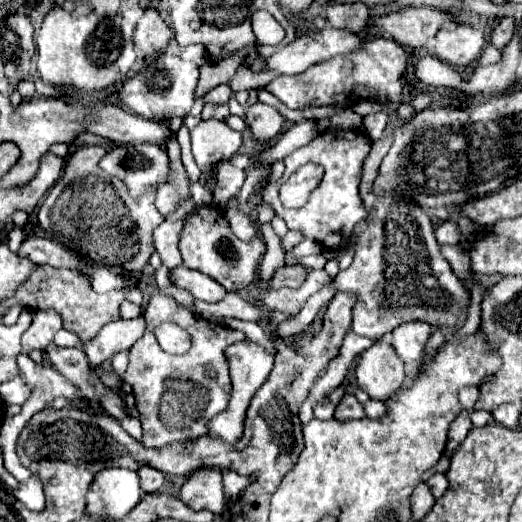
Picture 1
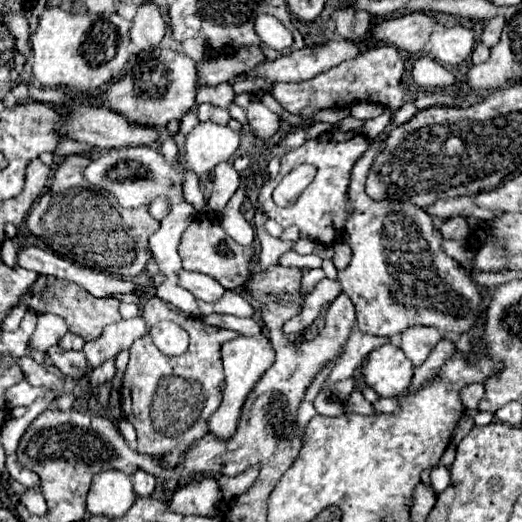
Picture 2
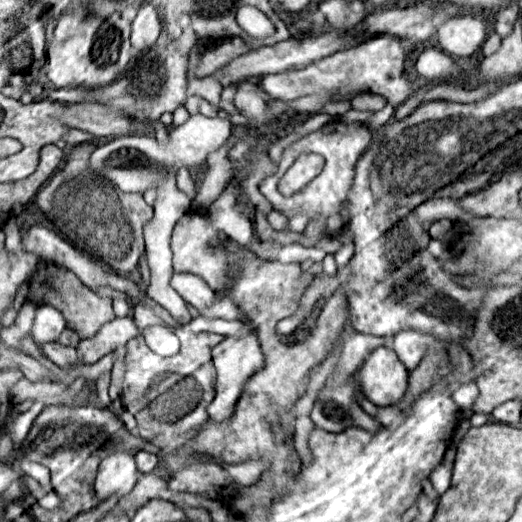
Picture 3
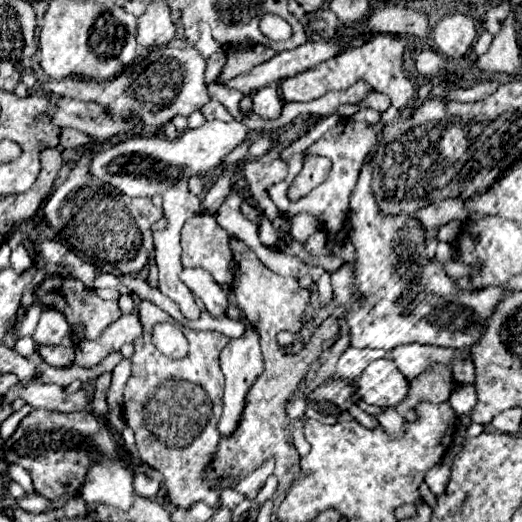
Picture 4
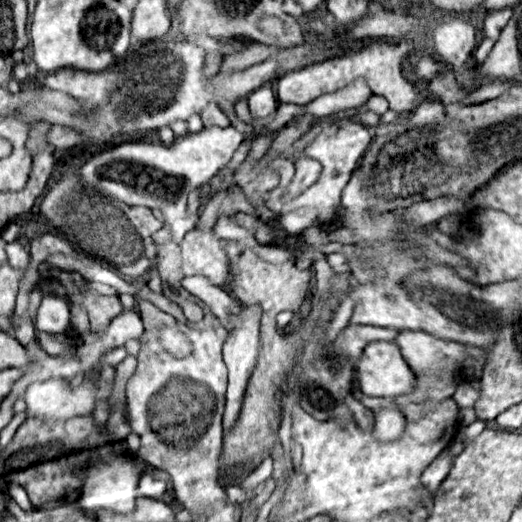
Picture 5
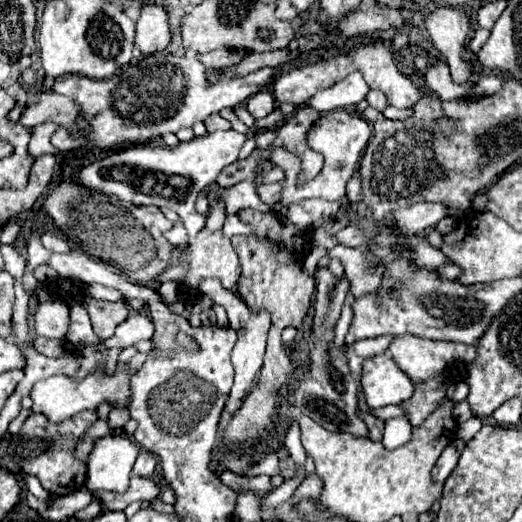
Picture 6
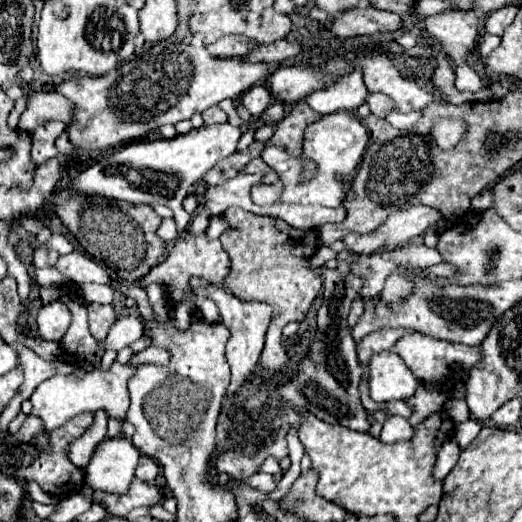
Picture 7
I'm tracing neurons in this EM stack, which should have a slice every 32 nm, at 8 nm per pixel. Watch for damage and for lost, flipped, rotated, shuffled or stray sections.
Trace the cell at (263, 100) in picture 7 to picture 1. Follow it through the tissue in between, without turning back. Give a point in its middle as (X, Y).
(265, 122)

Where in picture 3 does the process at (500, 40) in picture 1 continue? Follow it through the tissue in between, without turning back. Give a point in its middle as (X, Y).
(506, 19)

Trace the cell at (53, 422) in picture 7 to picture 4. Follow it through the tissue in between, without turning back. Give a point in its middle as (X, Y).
(42, 396)

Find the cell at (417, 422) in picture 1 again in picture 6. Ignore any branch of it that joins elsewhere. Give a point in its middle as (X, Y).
(366, 483)

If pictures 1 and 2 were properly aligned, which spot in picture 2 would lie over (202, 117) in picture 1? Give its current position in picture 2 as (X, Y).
(200, 118)

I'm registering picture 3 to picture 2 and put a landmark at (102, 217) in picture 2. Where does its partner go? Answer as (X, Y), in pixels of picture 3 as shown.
(104, 198)

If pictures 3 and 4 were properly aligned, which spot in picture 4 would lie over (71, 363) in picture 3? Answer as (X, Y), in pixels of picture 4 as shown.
(69, 365)

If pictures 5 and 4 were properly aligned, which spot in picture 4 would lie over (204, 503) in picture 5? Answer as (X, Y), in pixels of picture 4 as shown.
(197, 507)

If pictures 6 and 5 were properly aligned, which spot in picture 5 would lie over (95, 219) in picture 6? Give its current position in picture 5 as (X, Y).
(92, 220)

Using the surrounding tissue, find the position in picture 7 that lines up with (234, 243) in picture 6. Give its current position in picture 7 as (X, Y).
(223, 241)

